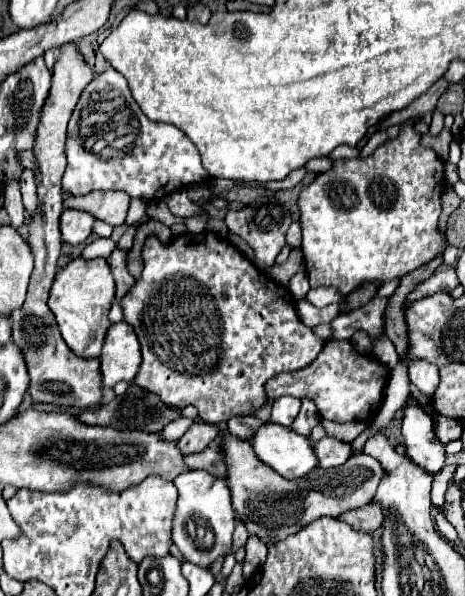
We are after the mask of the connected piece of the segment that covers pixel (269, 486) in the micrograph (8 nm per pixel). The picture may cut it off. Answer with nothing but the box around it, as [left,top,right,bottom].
[221,434,383,544]

